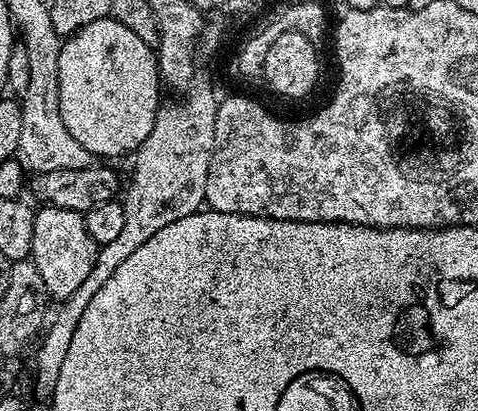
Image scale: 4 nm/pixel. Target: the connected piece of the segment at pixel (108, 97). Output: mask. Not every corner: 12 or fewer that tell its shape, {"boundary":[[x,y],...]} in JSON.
{"boundary":[[110,17],[59,49],[65,129],[139,150],[161,106],[152,44]]}

